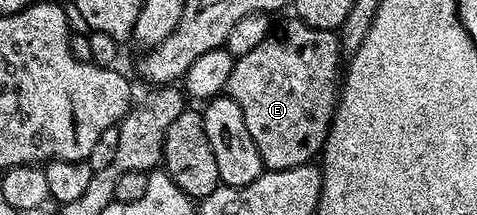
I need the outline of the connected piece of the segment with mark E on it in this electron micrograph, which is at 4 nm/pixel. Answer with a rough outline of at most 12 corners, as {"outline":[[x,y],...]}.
{"outline":[[298,18],[236,59],[263,167],[322,153],[341,91],[338,35]]}

